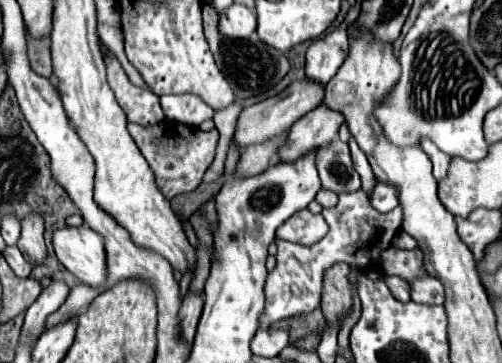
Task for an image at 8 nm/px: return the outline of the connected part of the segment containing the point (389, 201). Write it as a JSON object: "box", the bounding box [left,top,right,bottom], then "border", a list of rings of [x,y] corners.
{"box":[370,180,398,212],"border":[[[376,180],[374,190],[370,194],[370,204],[378,212],[390,212],[394,206],[398,206],[398,188],[394,184],[386,184]]]}

